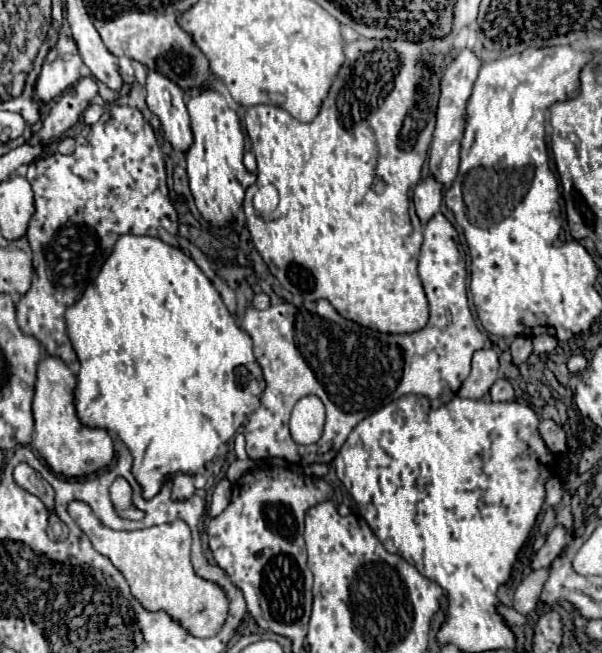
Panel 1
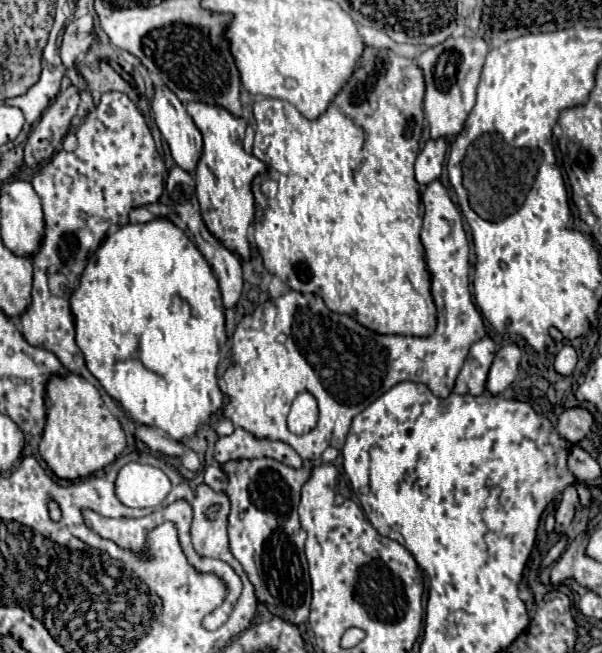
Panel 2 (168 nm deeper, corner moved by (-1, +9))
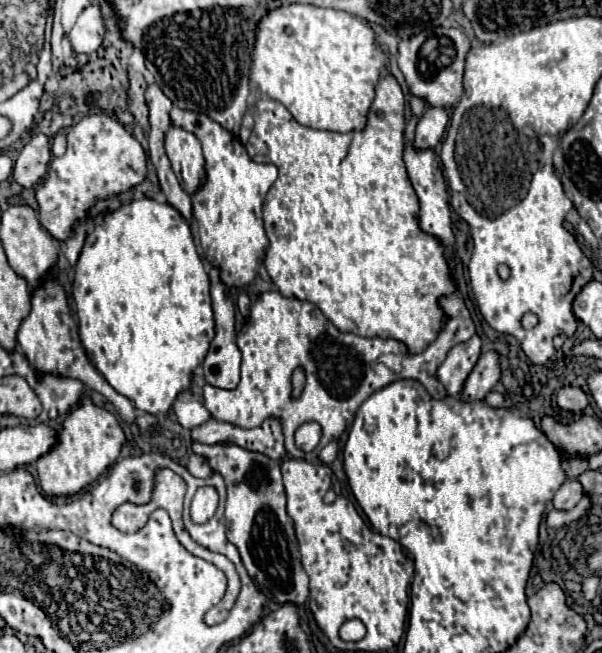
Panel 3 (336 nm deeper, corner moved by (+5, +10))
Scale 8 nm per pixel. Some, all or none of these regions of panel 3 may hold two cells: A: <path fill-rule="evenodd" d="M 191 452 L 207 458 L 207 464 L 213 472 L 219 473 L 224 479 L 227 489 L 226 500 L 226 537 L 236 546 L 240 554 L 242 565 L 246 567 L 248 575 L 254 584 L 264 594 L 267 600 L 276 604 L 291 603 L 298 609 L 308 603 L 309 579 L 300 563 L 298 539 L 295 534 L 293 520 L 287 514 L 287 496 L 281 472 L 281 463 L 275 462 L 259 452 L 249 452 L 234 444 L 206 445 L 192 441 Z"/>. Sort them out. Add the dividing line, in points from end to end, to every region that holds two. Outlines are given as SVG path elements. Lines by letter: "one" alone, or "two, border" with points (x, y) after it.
A: one

